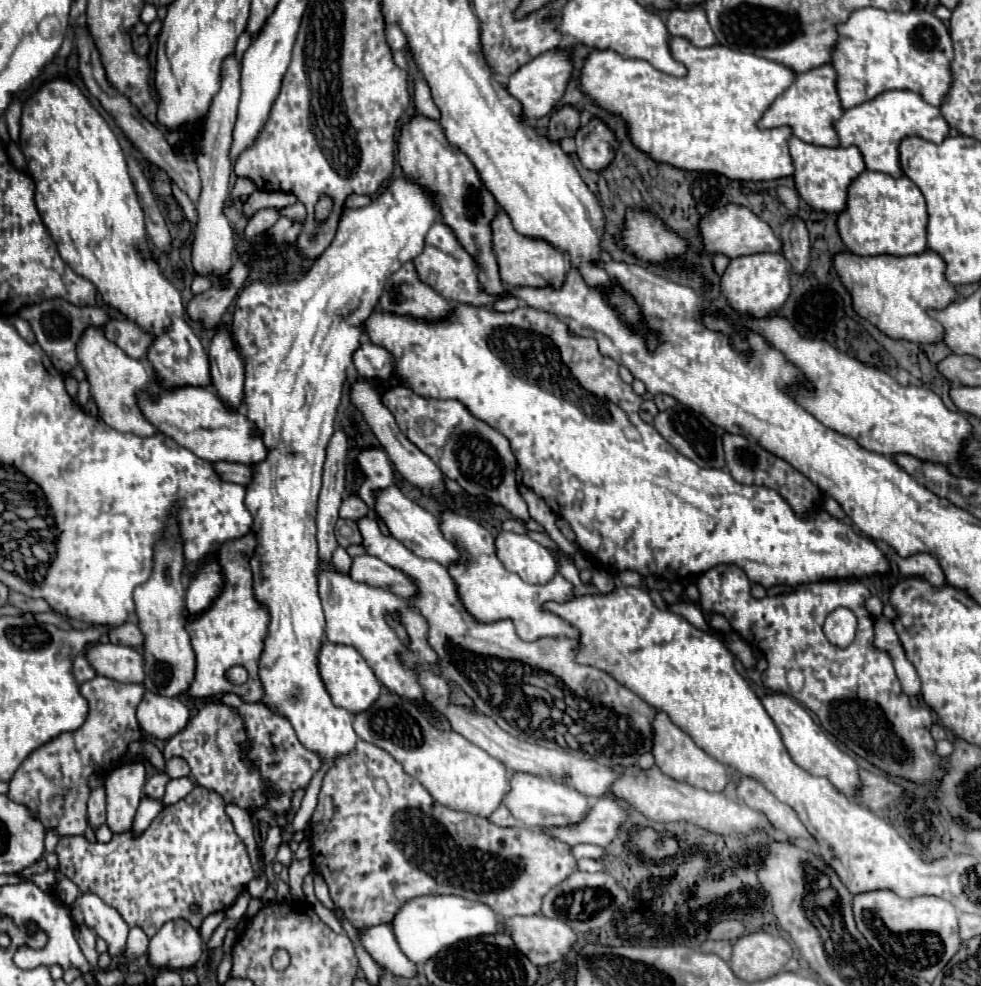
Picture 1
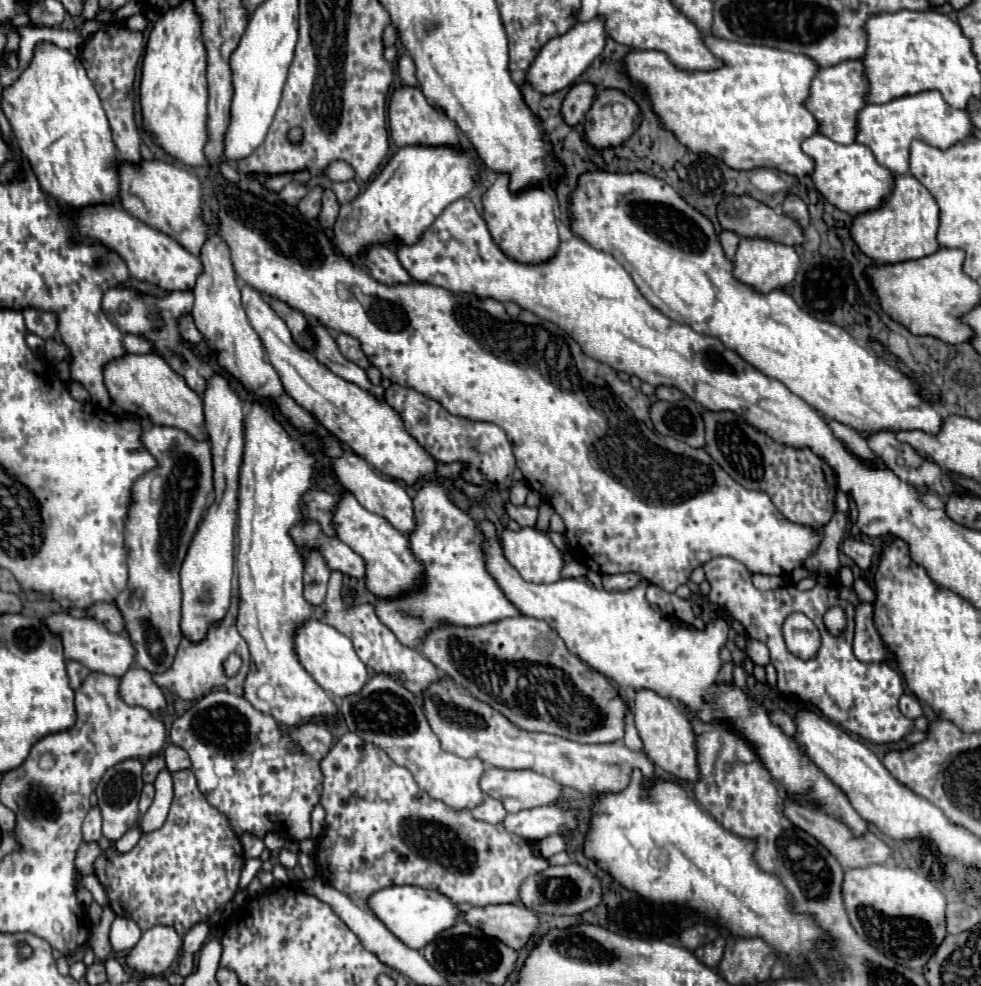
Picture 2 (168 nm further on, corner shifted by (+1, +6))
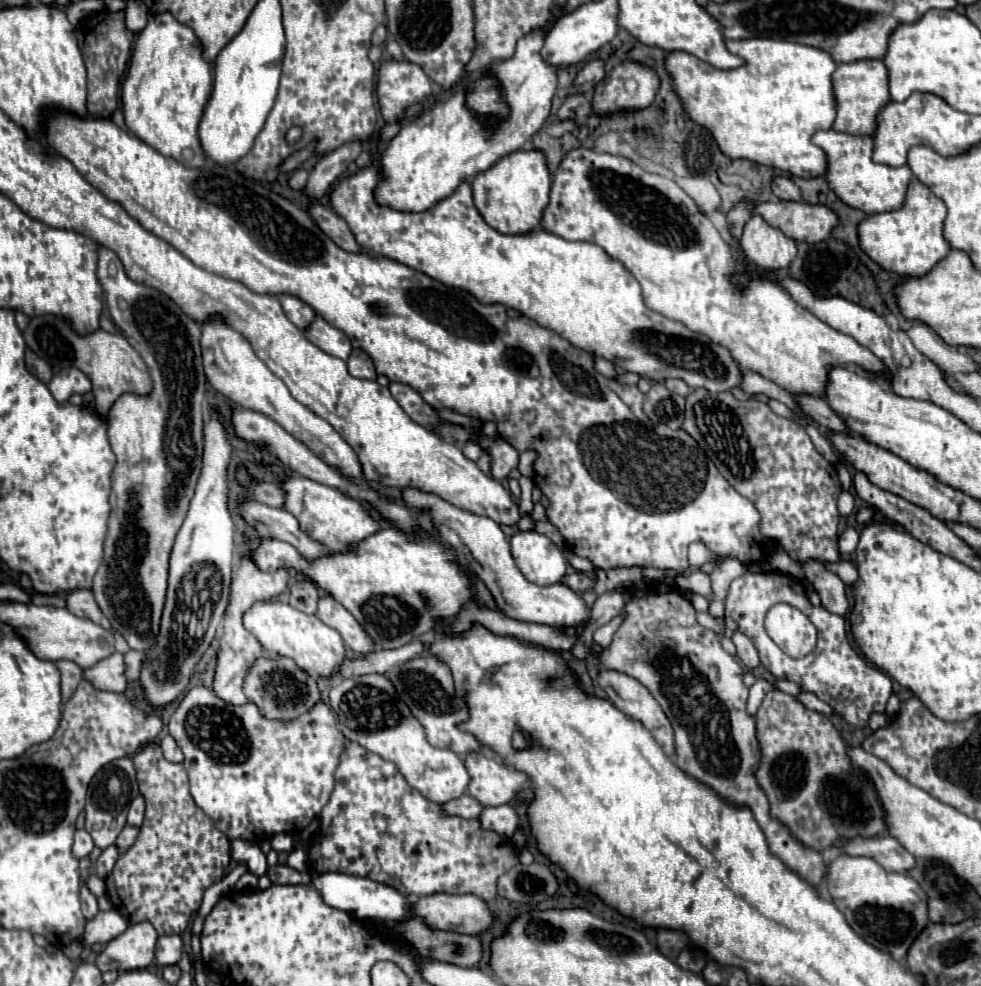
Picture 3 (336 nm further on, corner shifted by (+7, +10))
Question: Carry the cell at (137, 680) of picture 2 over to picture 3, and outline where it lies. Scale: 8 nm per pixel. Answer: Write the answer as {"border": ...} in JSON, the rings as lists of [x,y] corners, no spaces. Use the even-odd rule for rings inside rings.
{"border":[[[120,652],[100,660],[92,668],[84,668],[84,680],[88,680],[96,690],[110,690],[110,692],[124,692],[126,690],[126,676],[124,676],[124,660]]]}

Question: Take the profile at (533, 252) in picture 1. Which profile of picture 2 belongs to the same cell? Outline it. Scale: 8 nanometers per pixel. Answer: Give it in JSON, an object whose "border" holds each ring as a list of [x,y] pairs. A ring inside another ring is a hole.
{"border":[[[498,174],[492,188],[488,188],[482,196],[484,206],[484,220],[486,226],[506,256],[510,260],[518,260],[520,264],[540,264],[552,260],[560,238],[556,230],[556,218],[552,210],[552,194],[544,188],[530,188],[520,194],[512,194],[508,190],[508,176]]]}

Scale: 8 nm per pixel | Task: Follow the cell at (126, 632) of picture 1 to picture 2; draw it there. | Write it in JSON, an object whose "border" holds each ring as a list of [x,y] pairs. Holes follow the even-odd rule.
{"border":[[[94,604],[90,610],[88,610],[88,616],[90,618],[96,618],[98,622],[102,622],[110,632],[124,632],[126,626],[124,626],[124,620],[122,620],[122,612],[118,612],[116,604]]]}

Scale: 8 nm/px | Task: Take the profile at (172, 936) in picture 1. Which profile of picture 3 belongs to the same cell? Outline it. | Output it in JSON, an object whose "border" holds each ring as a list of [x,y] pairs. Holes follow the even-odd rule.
{"border":[[[138,922],[130,924],[116,940],[110,940],[96,959],[96,966],[106,970],[142,970],[154,960],[158,934],[152,924]]]}

